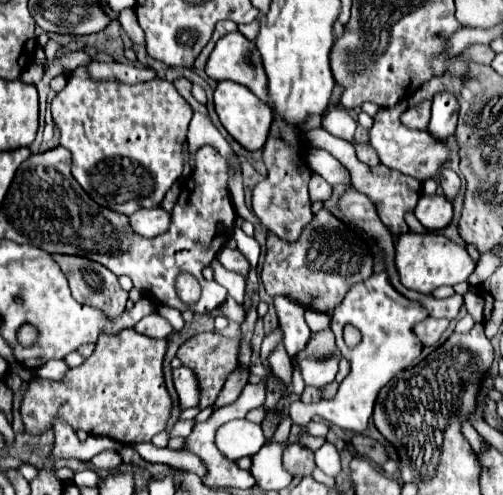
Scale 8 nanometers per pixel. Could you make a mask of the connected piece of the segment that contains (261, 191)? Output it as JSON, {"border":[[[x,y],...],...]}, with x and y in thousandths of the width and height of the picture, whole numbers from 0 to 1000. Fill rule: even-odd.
{"border":[[[535,279],[527,291],[527,331],[535,356],[527,360],[527,368],[515,368],[503,380],[499,396],[507,436],[519,444],[531,469],[539,469],[563,489],[590,489],[602,461],[614,453],[614,444],[622,444],[618,408],[610,392],[610,368],[618,360],[618,347],[610,339],[590,339],[586,319],[590,319],[590,299],[571,295],[563,283]]]}

